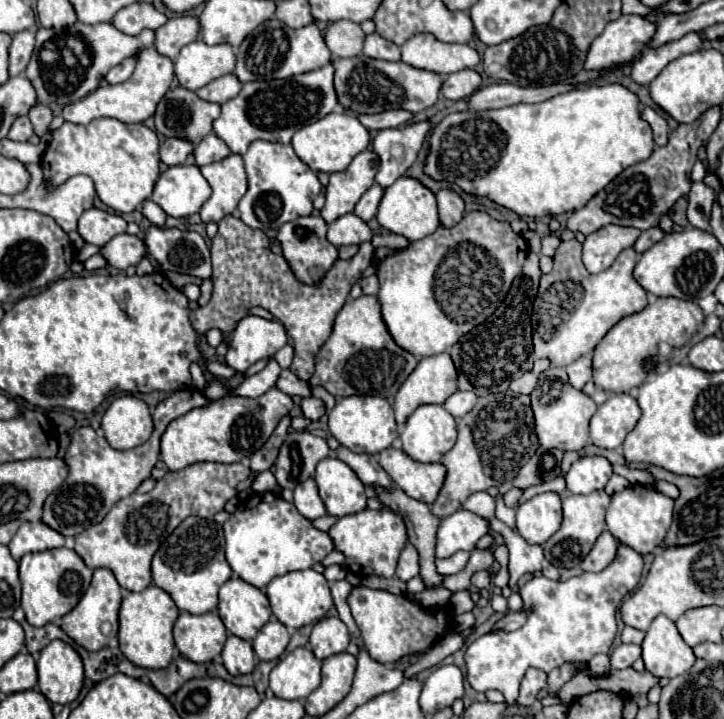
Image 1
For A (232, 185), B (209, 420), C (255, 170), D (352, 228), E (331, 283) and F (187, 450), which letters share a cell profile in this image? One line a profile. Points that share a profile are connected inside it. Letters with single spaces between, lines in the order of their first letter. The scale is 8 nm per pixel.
A
B F
C
D
E

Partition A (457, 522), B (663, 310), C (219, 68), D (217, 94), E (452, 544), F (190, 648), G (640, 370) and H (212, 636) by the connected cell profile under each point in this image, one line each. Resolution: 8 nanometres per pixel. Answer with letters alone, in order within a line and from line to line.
A E
B G
C
D
F H

